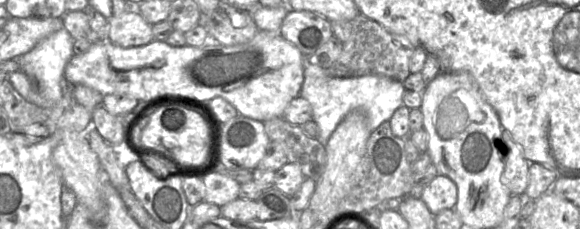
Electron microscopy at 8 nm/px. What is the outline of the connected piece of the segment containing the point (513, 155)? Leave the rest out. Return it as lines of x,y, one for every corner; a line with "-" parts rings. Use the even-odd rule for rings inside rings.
502,128
502,182
511,195
522,195
528,184
529,161
508,131

